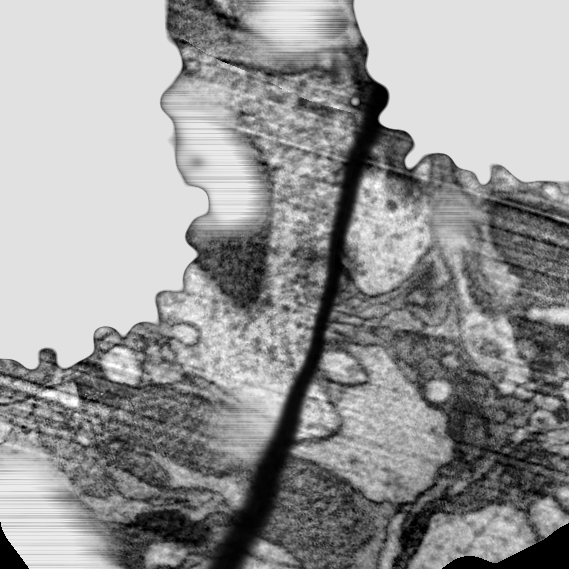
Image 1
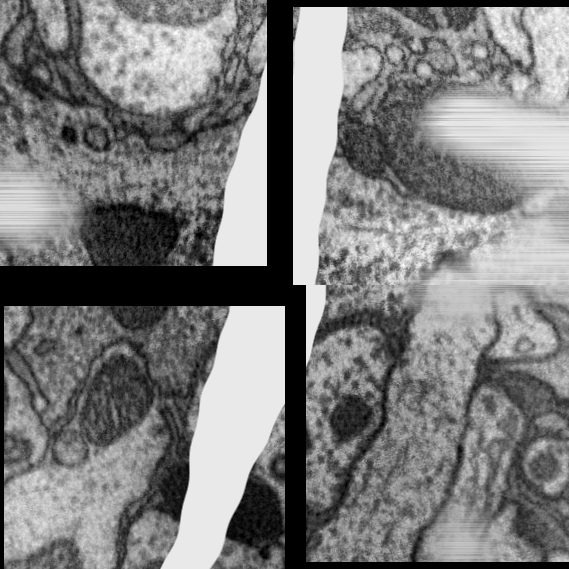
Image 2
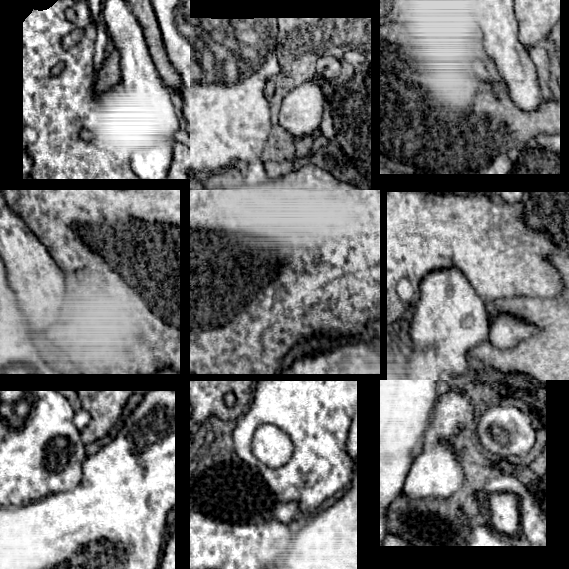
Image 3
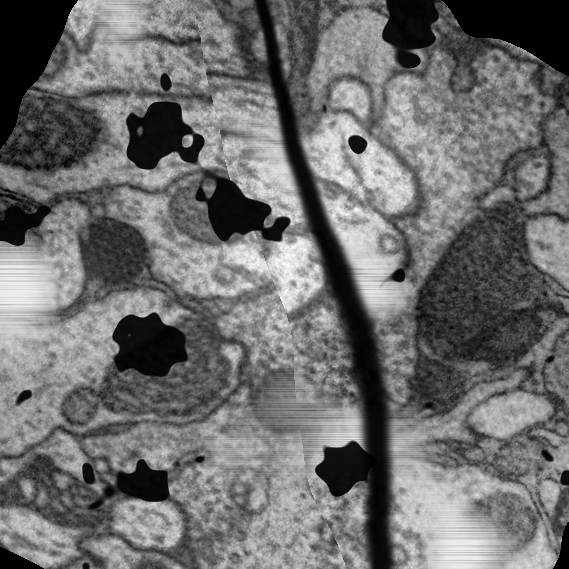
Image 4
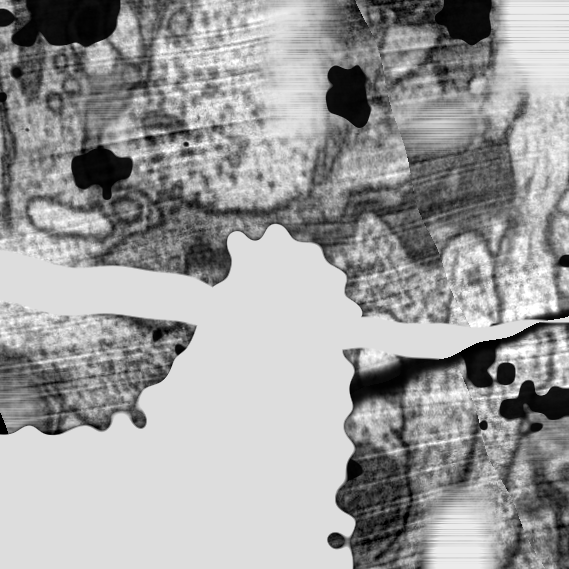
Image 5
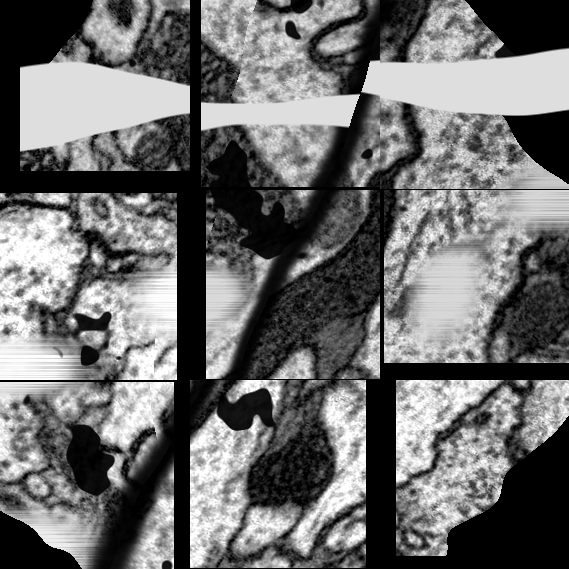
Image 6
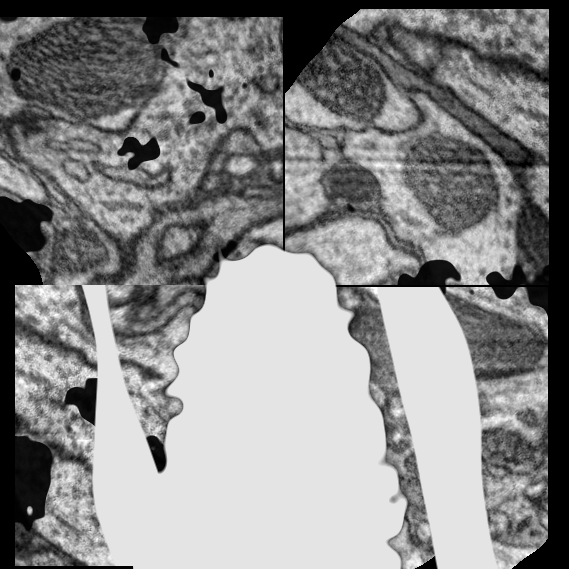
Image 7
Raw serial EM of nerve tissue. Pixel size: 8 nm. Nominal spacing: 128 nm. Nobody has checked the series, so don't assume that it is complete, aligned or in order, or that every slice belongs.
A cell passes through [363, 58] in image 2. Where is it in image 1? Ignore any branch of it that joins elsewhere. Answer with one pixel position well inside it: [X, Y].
[120, 365]

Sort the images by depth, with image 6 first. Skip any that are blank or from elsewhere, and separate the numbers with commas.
6, 7, 5, 4, 2, 3, 1

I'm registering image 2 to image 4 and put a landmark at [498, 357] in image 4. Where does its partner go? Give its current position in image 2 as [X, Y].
[405, 102]

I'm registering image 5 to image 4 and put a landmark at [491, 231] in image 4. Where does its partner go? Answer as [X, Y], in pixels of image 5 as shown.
[529, 198]

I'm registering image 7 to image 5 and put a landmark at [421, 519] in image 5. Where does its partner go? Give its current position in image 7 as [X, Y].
[469, 130]

